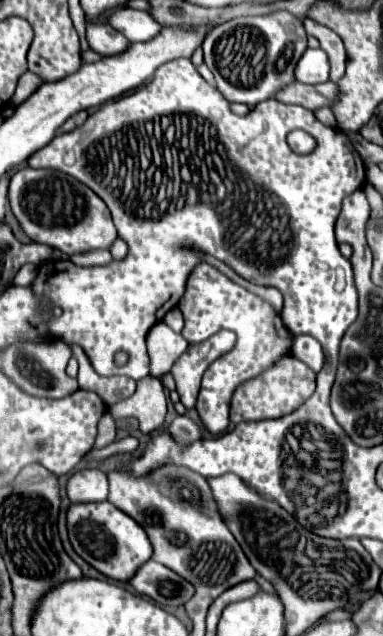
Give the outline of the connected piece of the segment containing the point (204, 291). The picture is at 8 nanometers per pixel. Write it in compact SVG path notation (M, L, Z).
M196 264L192 274L188 276L186 290L178 302L178 308L184 314L184 330L182 336L190 344L198 344L208 340L212 334L220 330L230 330L236 334L236 344L230 352L214 360L202 378L202 390L198 396L198 416L202 426L210 434L222 434L228 428L228 412L230 412L230 398L238 384L260 376L268 366L276 364L280 356L290 354L292 348L292 334L284 328L280 312L276 312L268 302L262 298L246 292L242 286L228 280L222 272L218 272L210 264Z

